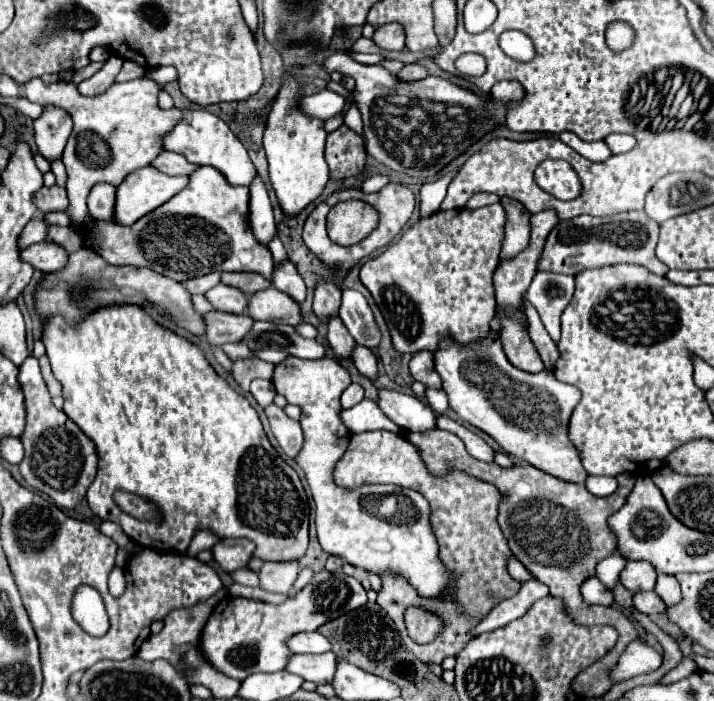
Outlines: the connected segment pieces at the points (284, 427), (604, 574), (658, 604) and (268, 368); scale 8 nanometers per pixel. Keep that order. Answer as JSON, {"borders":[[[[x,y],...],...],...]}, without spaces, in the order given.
{"borders":[[[[271,403],[271,407],[265,409],[265,415],[269,419],[271,431],[275,435],[275,439],[279,441],[281,449],[289,455],[295,457],[303,445],[303,433],[301,433],[301,425],[299,421],[293,421],[285,415],[285,411],[277,405]]],[[[613,553],[611,557],[603,559],[601,563],[597,563],[597,575],[601,583],[605,583],[605,587],[609,591],[615,591],[615,585],[617,585],[617,579],[619,579],[619,573],[623,571],[627,561],[623,561],[623,557],[619,553]]],[[[639,591],[633,595],[633,605],[637,611],[645,615],[657,615],[667,609],[667,605],[661,601],[661,597],[655,591]]],[[[253,357],[253,359],[239,359],[239,361],[233,363],[231,375],[237,381],[237,385],[241,387],[241,391],[249,393],[249,383],[255,378],[272,379],[273,369],[275,369],[275,365],[271,365],[267,361],[261,361],[257,357]]]]}

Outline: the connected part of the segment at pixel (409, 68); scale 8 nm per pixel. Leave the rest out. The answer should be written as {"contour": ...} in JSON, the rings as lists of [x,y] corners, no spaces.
{"contour":[[[411,63],[411,65],[405,65],[405,67],[397,73],[397,77],[399,77],[399,79],[403,79],[403,81],[417,81],[417,79],[427,77],[427,69],[425,69],[425,67],[421,67],[421,65]]]}

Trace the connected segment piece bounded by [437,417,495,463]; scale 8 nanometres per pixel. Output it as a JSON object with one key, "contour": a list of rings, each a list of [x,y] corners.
{"contour":[[[439,417],[437,425],[439,425],[439,429],[445,429],[445,431],[457,435],[465,443],[467,451],[473,457],[477,457],[481,461],[489,461],[489,463],[495,459],[493,447],[489,447],[477,433],[473,433],[472,430],[467,430],[464,426],[457,424],[457,421],[453,421],[449,417]]]}

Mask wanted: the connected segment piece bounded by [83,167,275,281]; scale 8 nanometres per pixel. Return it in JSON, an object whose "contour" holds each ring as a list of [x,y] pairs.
{"contour":[[[197,167],[189,185],[167,203],[133,225],[95,221],[83,231],[83,247],[99,253],[111,265],[149,267],[175,281],[187,281],[209,271],[259,273],[271,281],[273,261],[267,247],[255,241],[247,221],[249,191],[231,187],[213,167]]]}

